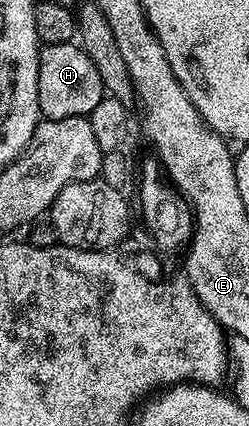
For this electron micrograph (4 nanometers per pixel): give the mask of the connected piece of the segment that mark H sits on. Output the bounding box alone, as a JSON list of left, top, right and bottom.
[38,43,104,120]

